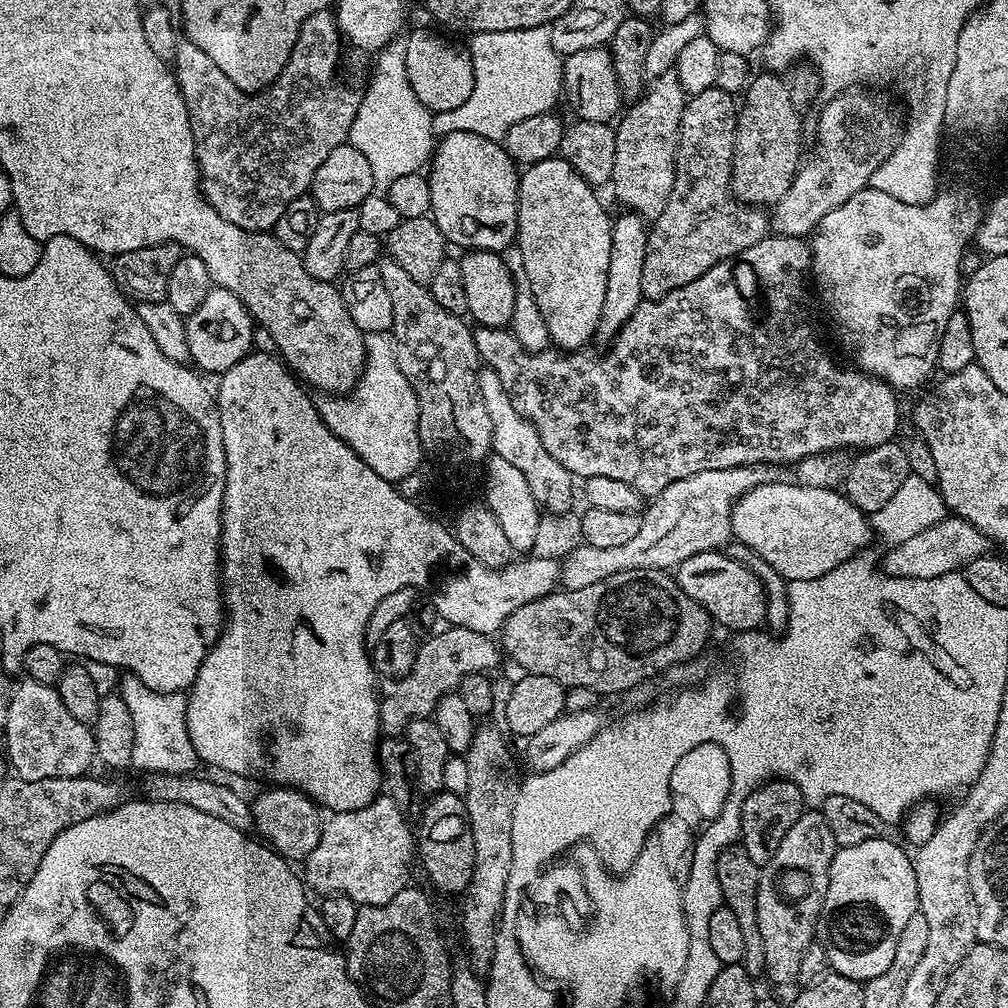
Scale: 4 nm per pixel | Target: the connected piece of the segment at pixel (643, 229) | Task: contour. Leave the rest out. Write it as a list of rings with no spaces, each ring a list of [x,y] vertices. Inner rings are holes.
[[[630,211],[616,216],[612,222],[610,242],[610,274],[606,274],[606,302],[602,302],[602,318],[598,329],[599,339],[611,341],[620,327],[638,310],[640,301],[645,299],[642,290],[642,262],[646,262],[649,225],[645,217]]]

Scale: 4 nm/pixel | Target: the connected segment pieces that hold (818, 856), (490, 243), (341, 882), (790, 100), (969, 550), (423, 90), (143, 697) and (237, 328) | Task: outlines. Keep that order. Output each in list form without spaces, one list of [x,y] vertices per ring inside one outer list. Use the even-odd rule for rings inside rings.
[[[805,810],[798,818],[798,822],[790,826],[786,838],[782,838],[782,846],[774,850],[774,858],[770,858],[770,862],[763,864],[760,869],[756,917],[758,918],[758,934],[762,934],[763,975],[769,976],[776,984],[788,984],[791,980],[797,979],[802,956],[817,935],[820,911],[830,882],[830,866],[834,862],[837,847],[836,839],[826,822],[823,811]]]
[[[455,132],[449,136],[439,137],[438,143],[435,145],[430,161],[430,169],[427,173],[430,182],[430,202],[432,203],[431,218],[438,226],[438,230],[442,230],[445,241],[449,245],[457,244],[460,250],[486,250],[487,252],[503,253],[504,248],[513,247],[516,239],[516,227],[518,226],[518,190],[520,189],[520,172],[515,160],[508,157],[508,151],[505,150],[503,143],[491,140],[490,138],[482,138],[478,134],[470,134],[469,132]]]
[[[387,794],[377,795],[375,800],[371,800],[365,808],[358,810],[350,810],[349,812],[332,812],[331,815],[323,821],[320,829],[320,837],[318,838],[318,846],[314,846],[314,850],[308,855],[307,860],[303,861],[302,871],[303,879],[306,881],[307,887],[313,893],[320,892],[319,894],[331,894],[333,896],[345,896],[350,898],[356,905],[363,906],[369,904],[370,906],[382,906],[386,902],[390,902],[390,898],[394,898],[394,894],[398,894],[398,890],[402,890],[409,883],[408,871],[412,868],[412,860],[414,864],[414,857],[418,852],[418,840],[414,835],[414,828],[408,825],[408,820],[404,817],[405,809],[401,805],[396,804],[391,796]]]
[[[807,67],[799,68],[787,74],[764,70],[761,76],[760,73],[753,75],[752,83],[743,93],[736,113],[732,159],[732,192],[741,204],[775,206],[782,194],[790,190],[796,173],[802,167],[800,143],[804,140],[804,128],[800,123],[804,116],[800,111],[804,104],[811,102],[816,84],[818,88],[818,77]]]
[[[948,514],[944,519],[934,522],[934,526],[922,530],[922,534],[914,534],[914,538],[891,545],[887,551],[882,565],[885,576],[938,578],[951,572],[960,572],[967,564],[974,562],[974,558],[989,555],[990,541],[970,522]]]
[[[418,28],[406,38],[407,78],[410,79],[410,86],[413,87],[418,100],[433,114],[449,112],[464,105],[469,100],[474,86],[471,49],[465,45],[463,47],[456,42],[450,42],[447,35],[436,32]]]
[[[123,677],[122,695],[126,710],[134,720],[133,769],[145,774],[186,776],[197,771],[198,757],[186,730],[186,706],[188,697],[184,692],[155,692],[147,688],[138,677]]]
[[[212,287],[210,294],[202,301],[202,306],[194,310],[186,318],[186,346],[188,347],[188,360],[201,373],[216,372],[222,374],[234,366],[242,357],[253,351],[252,334],[254,321],[246,306],[230,290]]]

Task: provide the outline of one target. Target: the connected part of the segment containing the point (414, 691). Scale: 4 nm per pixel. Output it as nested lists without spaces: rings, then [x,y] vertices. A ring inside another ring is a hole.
[[[445,627],[445,632],[436,630],[427,637],[428,640],[419,645],[414,658],[414,666],[408,676],[395,681],[392,693],[380,702],[380,727],[385,733],[403,733],[412,720],[423,720],[435,713],[438,702],[443,696],[451,696],[457,691],[462,678],[475,672],[491,673],[491,668],[502,657],[501,649],[492,636],[484,636],[481,632]]]

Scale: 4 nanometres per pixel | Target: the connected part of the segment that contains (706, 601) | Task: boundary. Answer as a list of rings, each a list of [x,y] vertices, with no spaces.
[[[717,550],[715,552],[694,554],[690,558],[686,558],[686,562],[682,562],[675,569],[674,575],[680,584],[681,590],[690,598],[694,598],[694,602],[701,604],[719,627],[721,624],[724,628],[732,628],[731,631],[733,633],[751,632],[759,629],[765,623],[767,595],[764,593],[762,582],[759,581],[759,578],[750,569],[740,565],[734,558],[725,556],[723,551]]]

